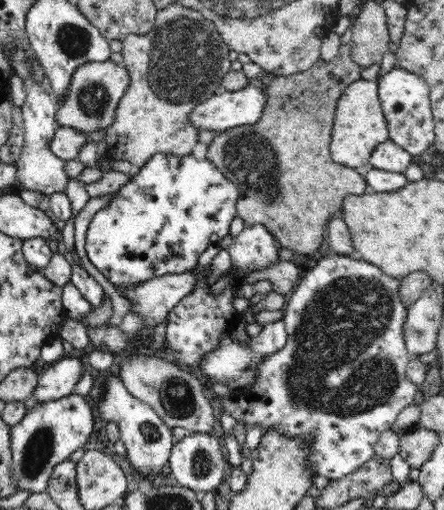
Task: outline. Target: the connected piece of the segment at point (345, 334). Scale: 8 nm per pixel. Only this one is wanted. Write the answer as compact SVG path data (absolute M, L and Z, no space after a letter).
M337 254L337 256L325 256L317 262L315 268L311 268L299 282L299 286L295 288L295 292L291 294L291 300L287 302L287 308L285 308L285 316L283 316L283 322L285 322L285 328L287 328L287 346L283 350L279 350L277 354L273 356L265 356L261 360L261 366L257 370L257 382L245 390L235 390L231 392L225 400L215 396L215 402L221 404L221 412L233 416L239 422L245 422L247 424L247 430L255 424L263 426L263 434L271 428L279 428L283 430L289 438L295 438L295 440L305 440L307 446L311 448L311 456L309 456L309 466L311 466L311 472L319 474L319 476L325 476L329 480L339 480L343 476L349 476L353 474L355 470L363 468L365 462L369 462L371 458L375 458L375 444L381 440L383 434L387 434L399 412L407 406L413 406L415 404L415 394L417 394L417 386L407 378L407 364L411 362L411 354L407 352L407 346L405 346L405 324L407 324L407 310L409 306L403 304L403 298L399 296L399 286L401 286L401 280L395 280L391 276L387 276L381 268L377 268L375 264L371 262L365 262L365 260L359 260L355 256L343 256L343 254Z

